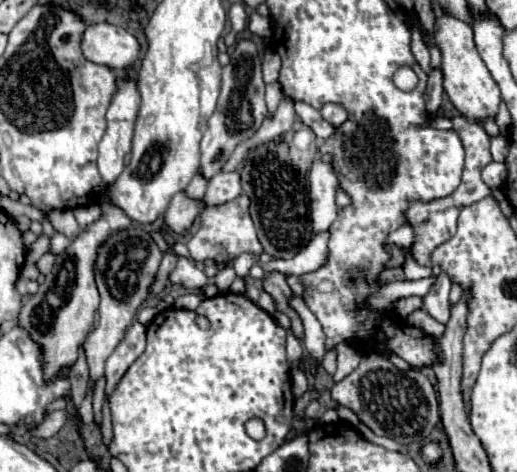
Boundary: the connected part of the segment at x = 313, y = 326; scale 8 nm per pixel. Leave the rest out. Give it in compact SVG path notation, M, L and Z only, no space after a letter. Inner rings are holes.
M291 298L291 306L297 310L297 314L303 320L303 326L305 326L303 346L307 348L307 352L311 354L311 358L317 364L321 364L323 356L327 352L327 346L325 346L325 334L323 334L323 328L319 324L319 320L315 318L315 314L307 308L307 304L301 298Z

